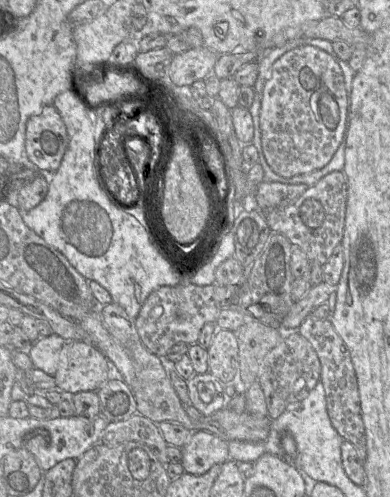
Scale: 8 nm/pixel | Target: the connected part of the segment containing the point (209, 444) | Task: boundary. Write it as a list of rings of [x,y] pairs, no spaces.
[[[193,431],[190,442],[179,448],[184,472],[193,475],[204,474],[213,465],[230,459],[228,442],[207,431]]]

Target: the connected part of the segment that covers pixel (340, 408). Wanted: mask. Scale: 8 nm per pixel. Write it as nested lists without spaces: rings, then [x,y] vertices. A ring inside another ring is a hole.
[[[307,316],[297,332],[303,336],[316,352],[320,365],[320,380],[324,386],[327,412],[333,427],[344,440],[352,443],[361,458],[365,458],[366,435],[361,415],[358,383],[350,352],[342,338],[334,329],[329,318],[316,319]]]

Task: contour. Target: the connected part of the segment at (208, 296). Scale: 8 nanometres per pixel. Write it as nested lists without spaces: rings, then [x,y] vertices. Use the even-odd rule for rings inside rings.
[[[179,283],[162,286],[153,291],[145,300],[135,326],[143,345],[164,360],[168,351],[178,343],[197,343],[201,329],[206,323],[215,323],[222,310],[235,309],[242,294],[242,284],[219,286],[211,284],[197,286]]]

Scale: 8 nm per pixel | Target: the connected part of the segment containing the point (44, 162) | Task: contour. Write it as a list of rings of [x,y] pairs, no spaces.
[[[53,104],[32,115],[26,124],[25,150],[36,170],[52,175],[68,147],[66,126]]]

